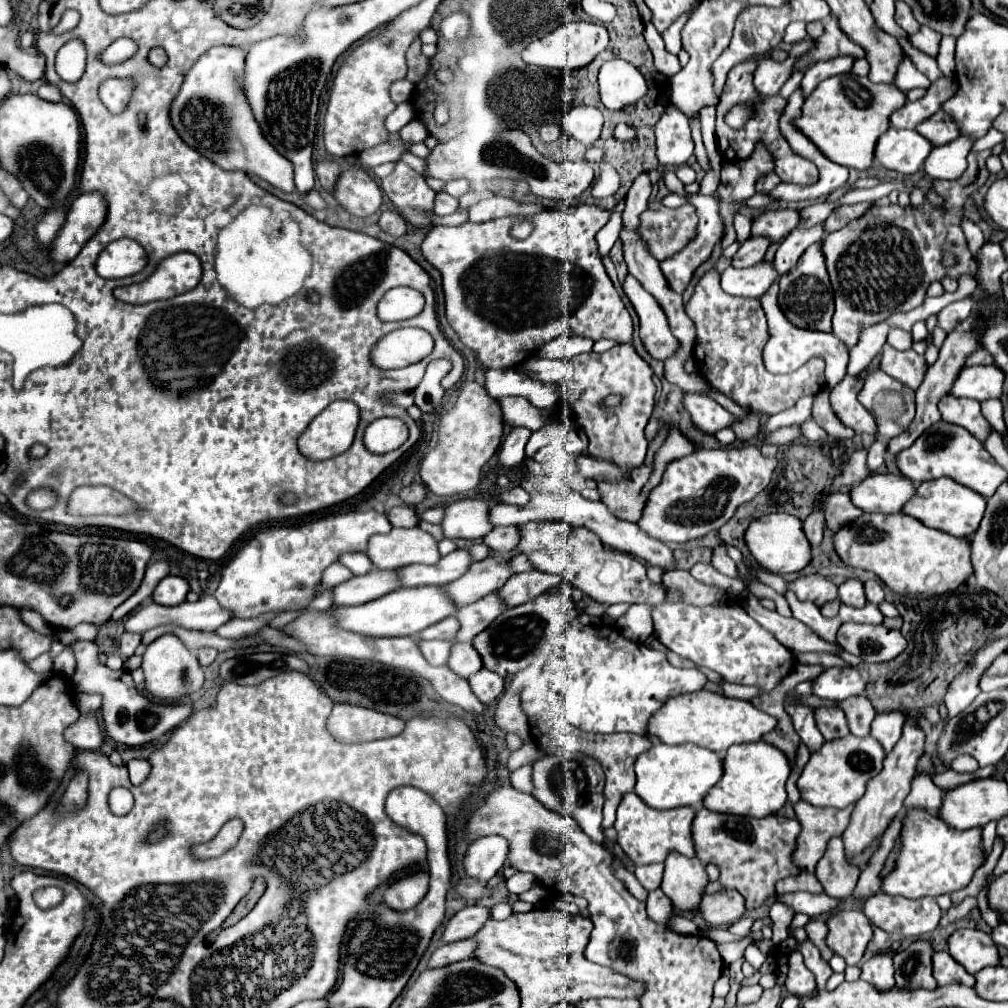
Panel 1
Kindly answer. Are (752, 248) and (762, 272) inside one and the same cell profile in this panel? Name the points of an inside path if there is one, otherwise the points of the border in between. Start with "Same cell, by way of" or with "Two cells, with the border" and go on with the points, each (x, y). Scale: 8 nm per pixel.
Two cells, with the border (732, 265), (736, 268), (749, 268), (750, 266), (755, 266), (758, 262), (762, 261)

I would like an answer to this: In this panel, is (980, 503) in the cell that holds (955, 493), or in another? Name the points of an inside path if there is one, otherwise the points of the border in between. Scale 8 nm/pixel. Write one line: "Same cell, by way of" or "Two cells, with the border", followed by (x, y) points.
Same cell, by way of (968, 500)

